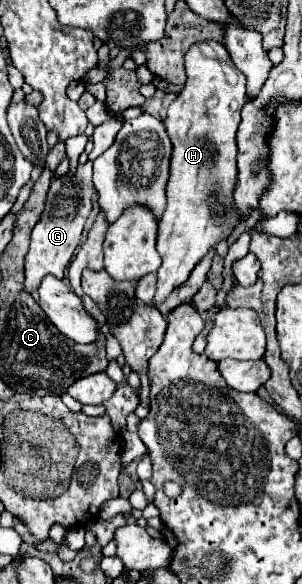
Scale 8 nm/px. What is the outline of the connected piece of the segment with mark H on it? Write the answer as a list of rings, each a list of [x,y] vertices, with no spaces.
[[[217,41],[191,45],[185,55],[185,69],[187,83],[181,95],[169,105],[167,119],[163,121],[173,143],[173,155],[165,185],[167,207],[159,221],[157,251],[163,265],[157,271],[159,281],[153,303],[165,301],[209,249],[227,241],[239,225],[237,213],[233,213],[233,189],[237,181],[235,133],[241,123],[241,107],[247,101],[245,77],[231,63],[227,49]]]

